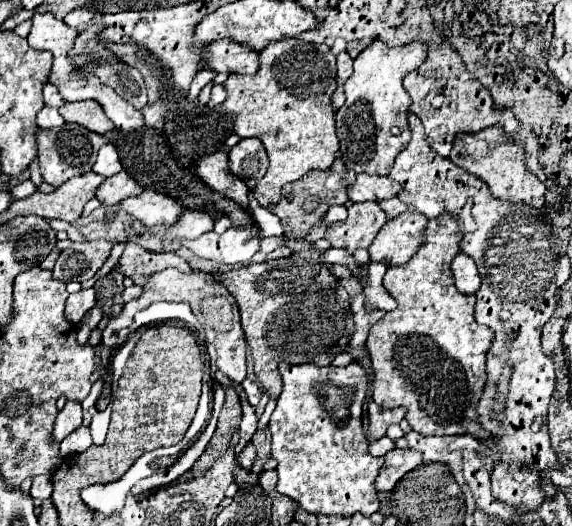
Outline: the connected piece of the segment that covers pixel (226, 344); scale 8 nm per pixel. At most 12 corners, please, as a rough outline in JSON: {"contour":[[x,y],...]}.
{"contour":[[204,270],[152,274],[142,294],[108,320],[102,344],[136,312],[162,300],[190,304],[218,370],[246,378],[236,298]]}

